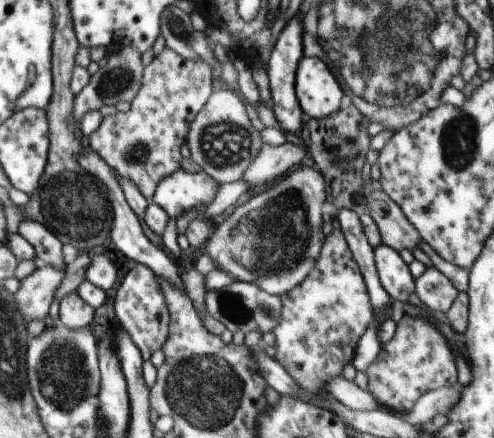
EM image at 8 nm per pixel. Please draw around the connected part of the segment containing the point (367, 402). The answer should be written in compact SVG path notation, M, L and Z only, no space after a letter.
M342 376L329 381L325 387L337 402L349 410L361 412L380 409L380 403L369 391L358 388L354 382L349 382Z

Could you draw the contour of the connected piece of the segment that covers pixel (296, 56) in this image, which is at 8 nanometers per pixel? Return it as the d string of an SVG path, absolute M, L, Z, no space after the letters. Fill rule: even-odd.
M300 11L292 19L287 21L287 25L280 33L276 46L270 55L268 61L267 75L269 76L271 96L273 100L272 108L278 125L284 132L300 135L302 130L303 110L298 104L298 98L295 92L296 69L304 57L304 46L302 46L302 24L300 24Z

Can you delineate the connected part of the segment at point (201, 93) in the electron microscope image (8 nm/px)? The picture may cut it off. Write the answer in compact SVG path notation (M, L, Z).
M165 47L163 52L160 52L148 66L144 67L142 85L131 102L130 110L128 112L118 111L114 115L103 117L98 130L88 137L90 147L118 173L118 176L134 182L136 188L150 202L156 187L182 168L184 158L180 154L181 147L188 143L189 131L194 120L197 119L215 90L212 85L213 81L212 68L206 62L202 62L202 58L188 60Z

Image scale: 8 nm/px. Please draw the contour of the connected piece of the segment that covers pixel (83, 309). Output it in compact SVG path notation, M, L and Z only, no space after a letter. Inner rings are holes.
M76 292L60 301L60 307L54 320L68 329L82 329L91 326L92 309Z

